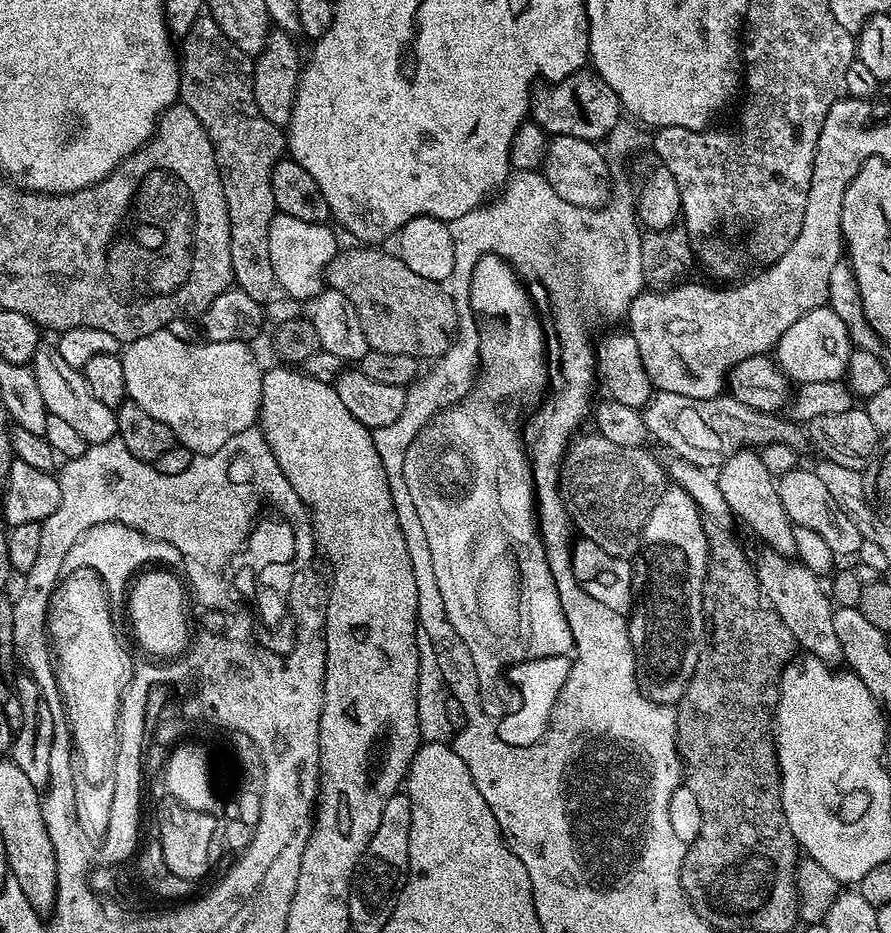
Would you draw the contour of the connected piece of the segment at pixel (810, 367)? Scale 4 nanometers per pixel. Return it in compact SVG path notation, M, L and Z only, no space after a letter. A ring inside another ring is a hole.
M827 306L812 308L802 318L798 318L798 322L794 322L785 330L776 343L774 359L779 371L796 382L810 383L837 379L841 375L842 365L847 361L850 344L847 339L842 338L839 331L836 333L828 329L831 324L836 323L834 310Z

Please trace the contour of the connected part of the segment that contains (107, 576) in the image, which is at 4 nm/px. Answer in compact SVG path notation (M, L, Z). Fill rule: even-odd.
M119 522L96 524L90 530L83 532L78 538L78 542L74 542L74 546L70 546L70 551L62 561L60 574L61 577L66 577L74 574L74 570L83 568L94 570L102 578L104 588L110 593L110 603L113 609L120 610L125 607L126 589L137 570L155 564L174 566L172 564L178 562L180 564L181 560L180 552L174 550L174 546L170 546L164 541L153 540L152 537L145 536L143 532L127 528L125 524Z

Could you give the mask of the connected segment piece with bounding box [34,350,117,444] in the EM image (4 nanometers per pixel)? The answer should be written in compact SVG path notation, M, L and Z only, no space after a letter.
M41 350L34 357L34 371L38 378L38 390L42 390L42 402L46 402L49 413L63 418L73 430L78 430L88 444L101 444L117 439L116 413L111 408L102 406L90 390L83 371L66 366L55 350Z

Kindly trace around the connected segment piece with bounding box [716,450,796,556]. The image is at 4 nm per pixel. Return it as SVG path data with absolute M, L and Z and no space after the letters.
M741 450L733 456L727 456L718 468L716 481L731 515L736 520L740 519L761 540L761 545L773 548L775 552L781 552L784 556L792 556L795 553L793 522L786 510L782 510L782 498L778 498L776 480L770 474L770 470L762 466L759 451Z

